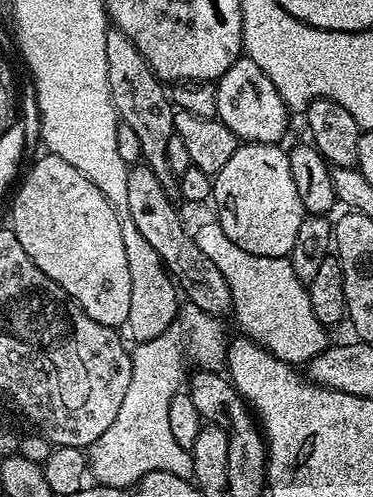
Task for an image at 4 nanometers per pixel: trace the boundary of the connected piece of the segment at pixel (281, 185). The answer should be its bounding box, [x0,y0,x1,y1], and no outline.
[212,142,304,257]

